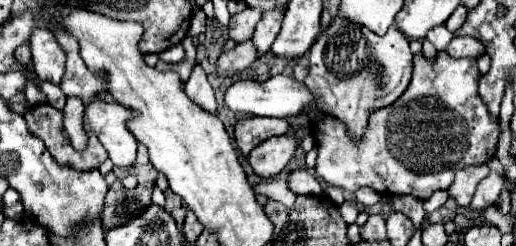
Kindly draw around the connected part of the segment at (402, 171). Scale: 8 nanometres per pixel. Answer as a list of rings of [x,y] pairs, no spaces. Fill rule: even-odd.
[[[438,52],[436,62],[424,60],[422,54],[414,56],[414,74],[408,90],[386,108],[372,112],[368,118],[366,132],[356,140],[350,136],[346,124],[334,116],[318,116],[310,122],[310,134],[318,146],[316,158],[316,176],[330,186],[338,186],[346,192],[356,192],[362,186],[368,186],[380,194],[412,194],[420,200],[426,200],[436,190],[448,190],[454,182],[456,170],[468,164],[484,164],[496,152],[496,142],[500,134],[498,118],[492,118],[486,110],[486,104],[478,96],[478,66],[476,60],[456,60],[446,52]]]

